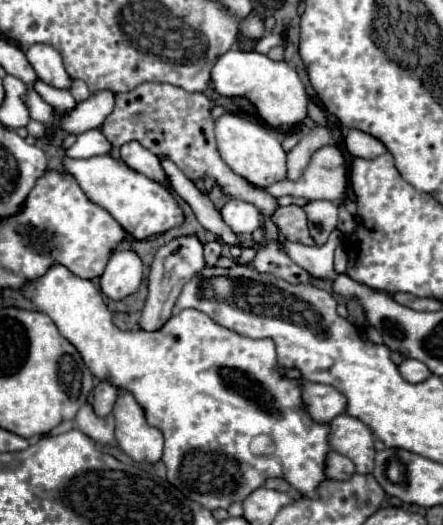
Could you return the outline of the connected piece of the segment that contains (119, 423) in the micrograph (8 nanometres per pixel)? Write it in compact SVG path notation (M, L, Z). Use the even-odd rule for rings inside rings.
M121 393L117 397L113 417L115 439L135 463L157 463L161 459L163 435L159 429L147 425L143 411L131 393Z

